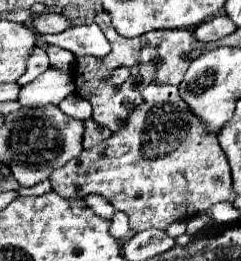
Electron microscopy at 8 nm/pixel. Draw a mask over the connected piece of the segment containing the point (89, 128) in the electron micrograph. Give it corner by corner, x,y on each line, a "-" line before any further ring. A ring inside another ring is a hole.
91,118
85,122
85,134
83,134
83,146
85,148
93,148
95,144
101,144
103,140
107,140
111,136
111,130
93,122

